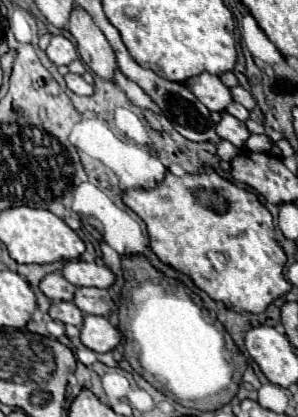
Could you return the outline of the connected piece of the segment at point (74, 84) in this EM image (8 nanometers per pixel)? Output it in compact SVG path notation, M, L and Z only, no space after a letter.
M68 72L66 76L66 86L74 92L74 94L80 94L80 96L88 96L88 94L92 94L94 92L94 88L82 78L82 76L78 76L78 74L72 74L72 72Z

